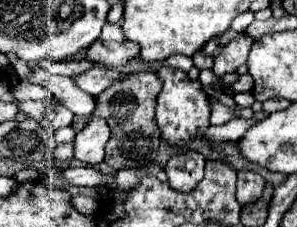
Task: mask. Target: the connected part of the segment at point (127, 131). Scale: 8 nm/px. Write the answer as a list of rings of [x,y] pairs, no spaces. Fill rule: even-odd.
[[[141,71],[141,73],[131,73],[127,81],[121,81],[119,85],[113,85],[111,89],[105,89],[99,97],[95,97],[97,101],[95,115],[103,117],[111,127],[111,139],[105,147],[105,163],[115,171],[129,167],[145,167],[157,157],[161,143],[161,133],[155,121],[159,91],[161,91],[161,81],[157,73]]]

